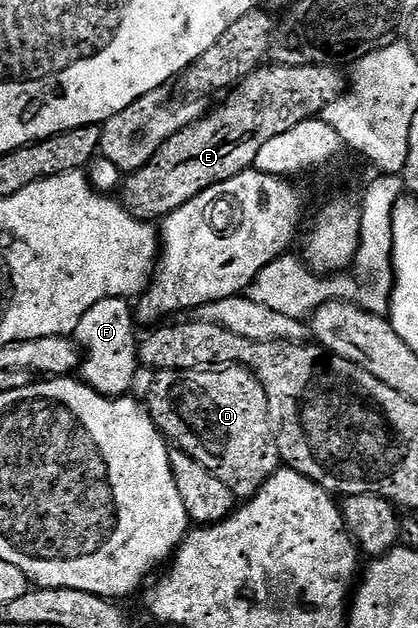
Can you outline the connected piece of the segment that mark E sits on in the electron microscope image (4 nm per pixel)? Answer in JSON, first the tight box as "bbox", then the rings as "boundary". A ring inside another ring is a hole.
{"bbox":[122,64,346,220],"boundary":[[[265,64],[258,67],[250,76],[246,76],[227,95],[228,99],[217,110],[209,109],[203,118],[194,124],[182,128],[149,162],[142,168],[131,171],[122,182],[122,205],[141,220],[163,220],[170,212],[182,208],[194,196],[206,192],[214,184],[222,184],[243,170],[255,167],[258,151],[274,136],[282,136],[282,132],[290,132],[294,124],[302,124],[311,118],[320,118],[324,109],[332,102],[340,99],[346,89],[346,78],[339,74],[337,67],[332,64],[322,66],[277,66]]]}

